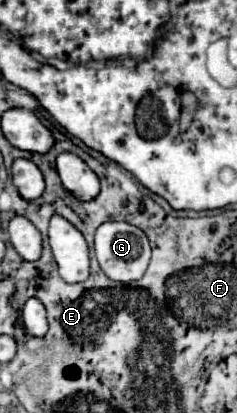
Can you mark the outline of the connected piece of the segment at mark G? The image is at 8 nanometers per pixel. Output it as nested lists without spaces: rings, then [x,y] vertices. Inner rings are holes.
[[[102,223],[96,231],[94,239],[94,249],[96,249],[96,259],[102,267],[102,271],[118,283],[128,283],[128,281],[138,281],[144,277],[148,263],[150,263],[150,243],[148,237],[144,235],[142,229],[130,225],[130,223]]]

